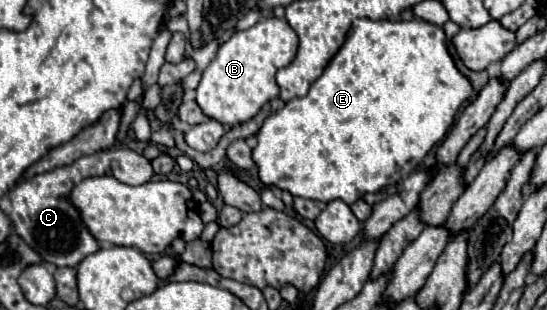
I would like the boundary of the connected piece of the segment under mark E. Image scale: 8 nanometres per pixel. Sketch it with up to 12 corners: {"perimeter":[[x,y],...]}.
{"perimeter":[[356,19],[258,131],[260,179],[352,205],[472,95],[442,27]]}

